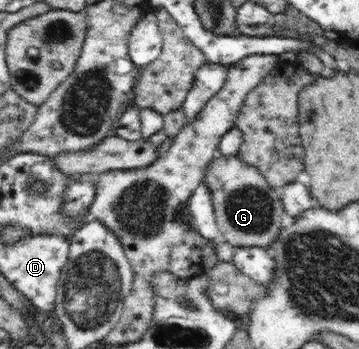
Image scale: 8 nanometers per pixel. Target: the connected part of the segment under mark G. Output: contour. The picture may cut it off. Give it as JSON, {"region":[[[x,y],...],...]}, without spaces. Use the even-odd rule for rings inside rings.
{"region":[[[237,155],[230,158],[215,156],[203,178],[210,189],[216,223],[221,239],[239,247],[269,249],[286,223],[280,191],[269,185],[261,170],[248,166]]]}

